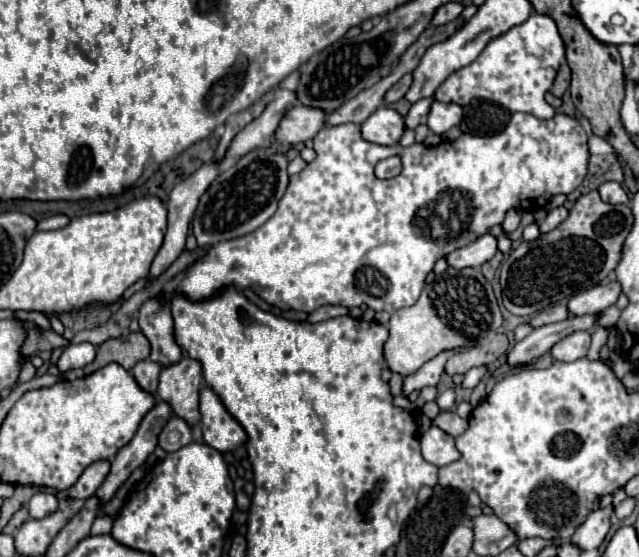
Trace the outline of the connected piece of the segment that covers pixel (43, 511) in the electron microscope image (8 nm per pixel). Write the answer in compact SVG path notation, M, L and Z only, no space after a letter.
M38 492L28 502L30 518L46 518L52 512L56 512L56 508L58 508L58 498L54 494L48 494L48 492Z

